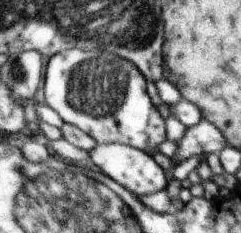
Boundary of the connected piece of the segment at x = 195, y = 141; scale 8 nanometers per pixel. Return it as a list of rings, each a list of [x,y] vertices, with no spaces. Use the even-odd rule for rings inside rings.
[[[200,119],[195,125],[185,128],[184,134],[176,142],[175,155],[172,157],[170,168],[164,170],[164,177],[168,183],[173,178],[173,170],[180,162],[191,156],[206,156],[210,153],[218,154],[225,146],[222,134],[207,120]]]

